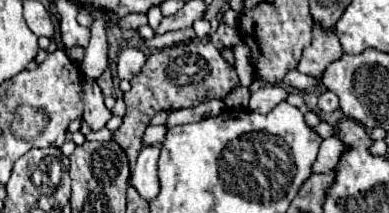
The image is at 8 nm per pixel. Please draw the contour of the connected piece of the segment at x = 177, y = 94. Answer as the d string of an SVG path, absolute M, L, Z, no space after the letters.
M220 23L218 31L212 35L210 41L188 41L186 47L184 43L180 43L160 49L148 57L142 71L130 81L130 91L124 93L126 115L122 117L122 125L112 133L114 141L126 151L130 167L134 167L136 163L136 157L142 149L142 135L150 125L154 113L162 109L196 107L208 99L222 99L238 85L236 71L220 55L222 47L234 47L238 43L240 33L226 23Z

